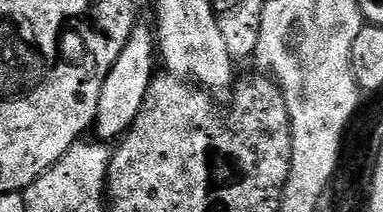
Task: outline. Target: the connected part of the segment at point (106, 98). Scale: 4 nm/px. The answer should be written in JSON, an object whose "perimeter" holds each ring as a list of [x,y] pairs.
{"perimeter":[[[137,23],[124,50],[113,64],[112,70],[106,76],[104,86],[101,88],[100,102],[97,106],[97,118],[94,123],[94,132],[101,141],[110,142],[110,139],[119,139],[129,131],[139,116],[140,108],[147,96],[148,86],[151,84],[156,64],[157,41],[153,29]]]}

